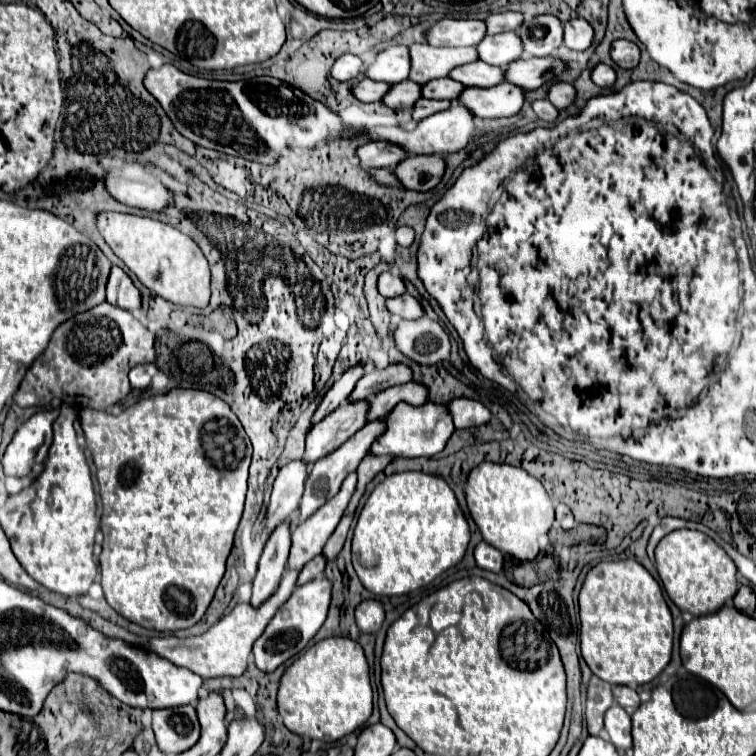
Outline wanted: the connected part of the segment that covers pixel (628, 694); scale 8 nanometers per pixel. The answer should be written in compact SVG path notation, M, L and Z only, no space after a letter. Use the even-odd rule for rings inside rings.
M618 685L614 687L614 699L618 705L622 705L624 709L636 709L640 705L640 697L638 693L632 689L632 687L624 687L624 685Z

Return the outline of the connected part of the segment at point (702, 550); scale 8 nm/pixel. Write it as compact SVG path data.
M678 529L668 533L656 547L656 567L668 597L678 609L692 615L708 615L718 611L738 591L736 565L714 539L700 531Z

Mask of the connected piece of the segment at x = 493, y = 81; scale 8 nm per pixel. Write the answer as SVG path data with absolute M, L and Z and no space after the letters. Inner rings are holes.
M476 61L476 63L456 67L450 73L450 77L468 87L472 87L472 85L474 87L494 87L506 79L506 67L496 67L496 65L488 65L484 61Z

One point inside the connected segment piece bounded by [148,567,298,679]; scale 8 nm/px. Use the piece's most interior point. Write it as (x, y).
(223, 651)

